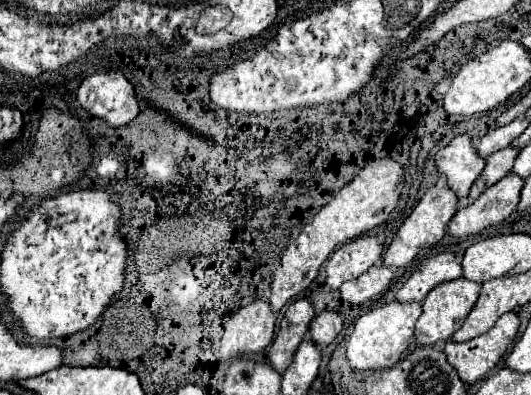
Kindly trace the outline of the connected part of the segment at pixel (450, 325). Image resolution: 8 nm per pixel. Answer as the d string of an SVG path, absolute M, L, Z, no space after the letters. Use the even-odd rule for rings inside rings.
M466 278L450 280L450 282L444 282L442 286L436 286L434 290L430 290L430 294L426 296L426 300L422 304L424 312L420 314L420 318L416 322L416 332L414 332L416 342L420 346L432 346L440 340L448 340L464 324L474 302L478 300L478 294L480 294L480 284L470 282Z

